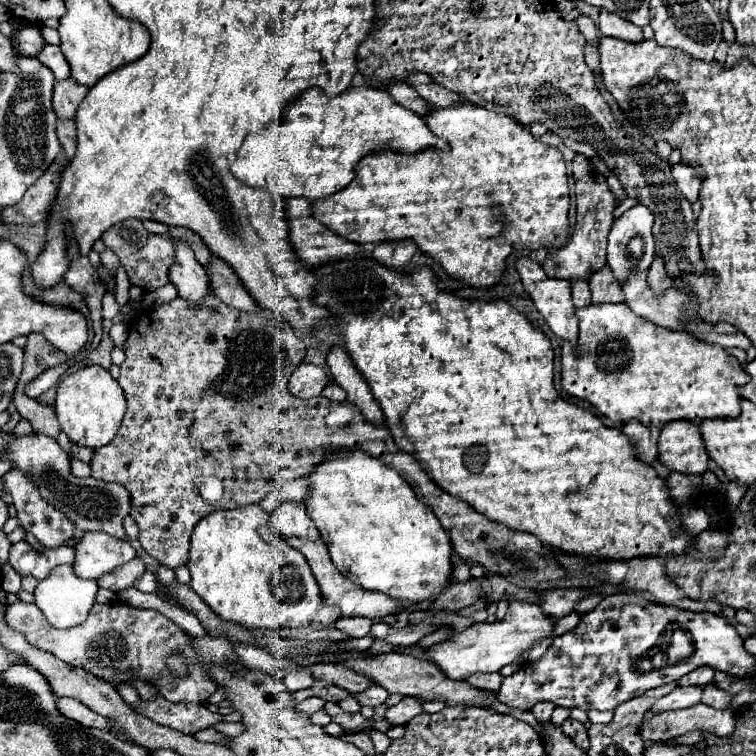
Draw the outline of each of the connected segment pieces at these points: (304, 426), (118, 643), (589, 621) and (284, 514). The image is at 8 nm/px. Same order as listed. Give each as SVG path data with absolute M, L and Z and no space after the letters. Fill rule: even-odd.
M209 290L209 294L205 296L203 304L193 308L187 300L181 300L181 298L175 298L167 304L161 304L157 308L151 308L151 310L141 310L137 314L133 314L133 318L129 320L129 336L127 336L127 344L125 344L125 362L121 364L121 376L119 376L119 386L123 388L125 392L125 398L127 398L127 412L123 416L123 422L119 426L119 432L117 436L107 444L107 446L99 446L95 452L93 452L93 458L89 462L91 466L91 476L93 478L99 478L99 480L105 480L105 482L119 482L123 484L129 494L131 494L131 518L137 522L139 526L139 542L143 546L143 550L153 556L155 560L159 560L163 566L167 568L179 568L183 564L187 564L189 560L189 536L191 536L191 530L195 528L195 524L215 512L215 510L223 510L223 508L241 508L241 506L247 506L247 504L257 504L261 502L261 498L275 490L277 488L277 482L273 478L273 472L269 472L271 468L291 468L295 470L295 476L303 476L305 472L309 472L313 466L311 464L319 464L327 452L333 452L333 450L345 450L345 448L357 448L357 450L363 450L363 452L375 452L377 444L385 444L385 440L391 438L389 430L385 426L373 426L365 420L359 420L359 422L349 422L347 426L341 426L341 428L329 428L325 424L325 418L331 410L331 402L325 398L325 396L317 396L317 398L311 398L311 400L303 400L303 398L295 398L289 390L287 390L287 380L291 376L291 372L303 362L305 358L305 352L307 352L307 346L305 346L305 340L301 340L295 330L283 322L283 320L277 320L277 318L265 318L265 324L263 324L263 316L261 314L245 314L237 308L231 308L227 304L223 304L221 300L217 300L215 292ZM301 450L307 450L307 456L299 456ZM199 476L217 476L223 484L223 496L215 502L209 502L205 498L201 498L197 486L195 486L195 478Z
M17 600L15 604L7 606L5 618L11 628L21 632L29 640L29 644L55 654L65 664L81 666L107 682L121 684L127 678L139 678L143 682L153 684L155 680L161 694L169 702L193 704L205 704L207 698L219 690L219 684L205 670L207 664L199 660L199 652L193 646L193 636L183 632L173 620L163 616L159 610L133 608L127 602L119 600L109 604L95 602L83 624L67 630L57 630L45 620L37 604L25 604ZM173 648L181 648L189 662L189 676L183 680L171 676L171 672L165 666L165 660Z
M621 592L607 596L601 604L597 604L597 608L589 612L589 616L585 616L585 620L579 620L579 624L573 630L553 640L553 644L539 660L529 662L513 676L503 678L501 690L497 694L499 702L511 708L533 708L533 704L549 700L565 708L577 706L581 710L613 710L621 702L641 696L649 688L675 682L699 666L711 666L731 676L751 676L755 656L745 652L743 638L721 614L665 608L645 600L641 594Z
M281 502L279 508L271 516L271 528L283 540L301 538L301 540L319 540L315 522L307 516L303 502Z

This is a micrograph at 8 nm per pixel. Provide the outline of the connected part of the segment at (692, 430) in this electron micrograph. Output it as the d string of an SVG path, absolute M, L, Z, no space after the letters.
M673 420L661 428L659 460L669 468L683 474L703 474L707 470L707 450L697 422Z

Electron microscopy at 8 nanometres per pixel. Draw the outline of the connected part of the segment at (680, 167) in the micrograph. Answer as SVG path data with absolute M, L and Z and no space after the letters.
M675 164L671 166L671 172L673 172L673 178L681 190L681 194L689 200L689 202L695 202L699 198L699 184L701 184L701 174L693 172L693 168L689 168L687 164Z

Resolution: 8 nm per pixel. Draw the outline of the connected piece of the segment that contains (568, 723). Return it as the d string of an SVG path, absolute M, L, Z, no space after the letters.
M567 718L567 720L563 722L563 730L567 732L567 736L569 736L569 738L579 746L579 748L583 748L583 750L587 750L587 748L589 748L587 728L583 726L583 722L573 720L573 718Z

